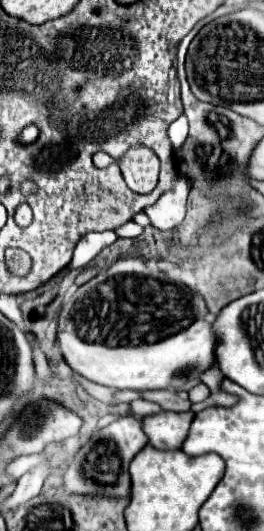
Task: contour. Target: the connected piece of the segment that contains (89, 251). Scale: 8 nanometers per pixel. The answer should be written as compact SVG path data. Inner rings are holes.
M96 231L96 233L88 233L84 235L76 249L74 249L74 257L70 263L70 269L80 269L84 265L88 265L104 247L114 243L114 231Z

